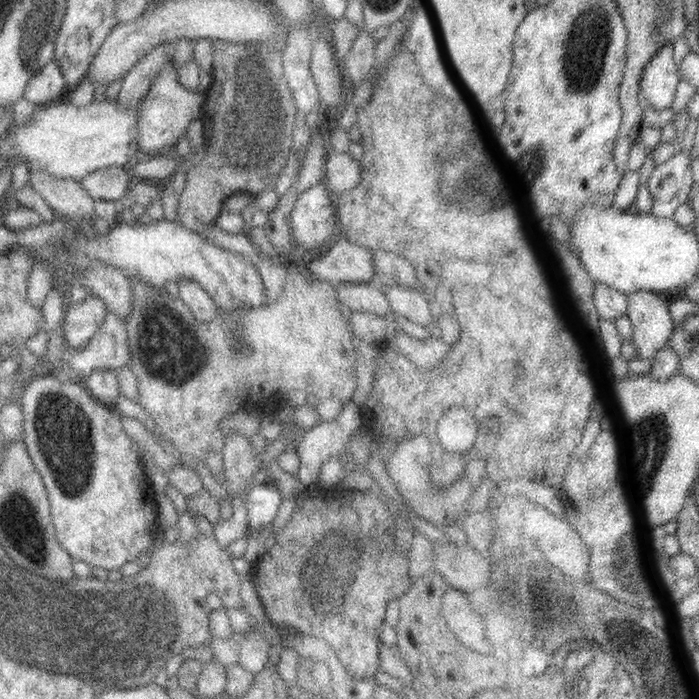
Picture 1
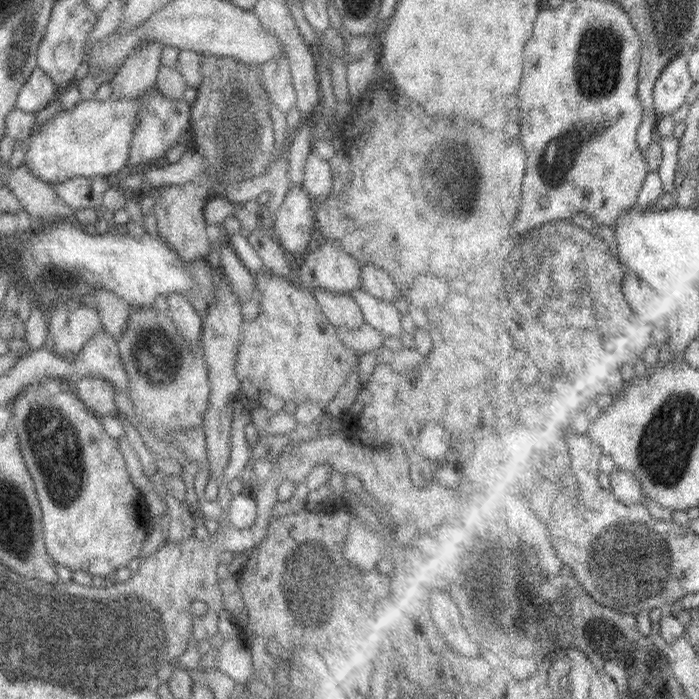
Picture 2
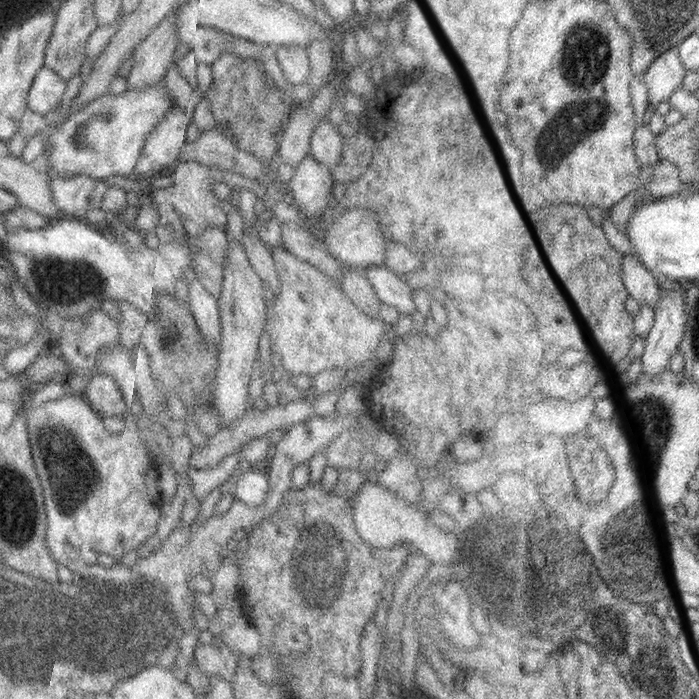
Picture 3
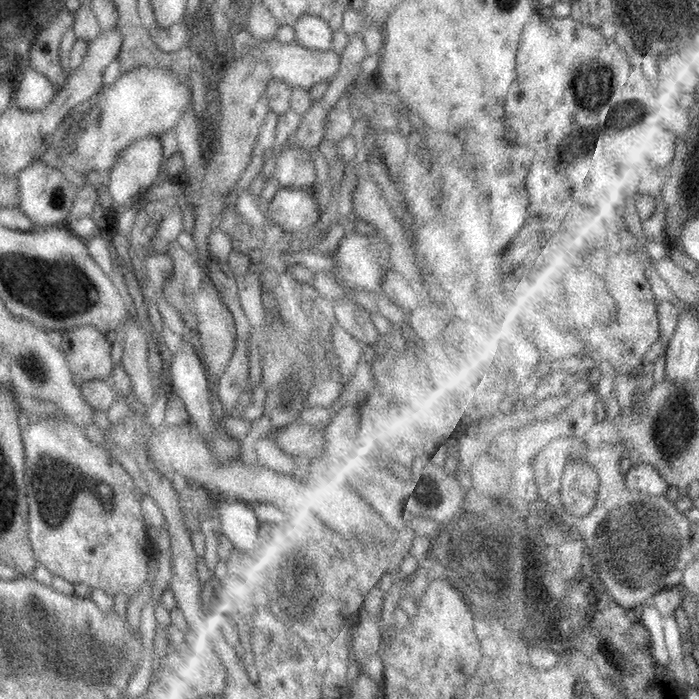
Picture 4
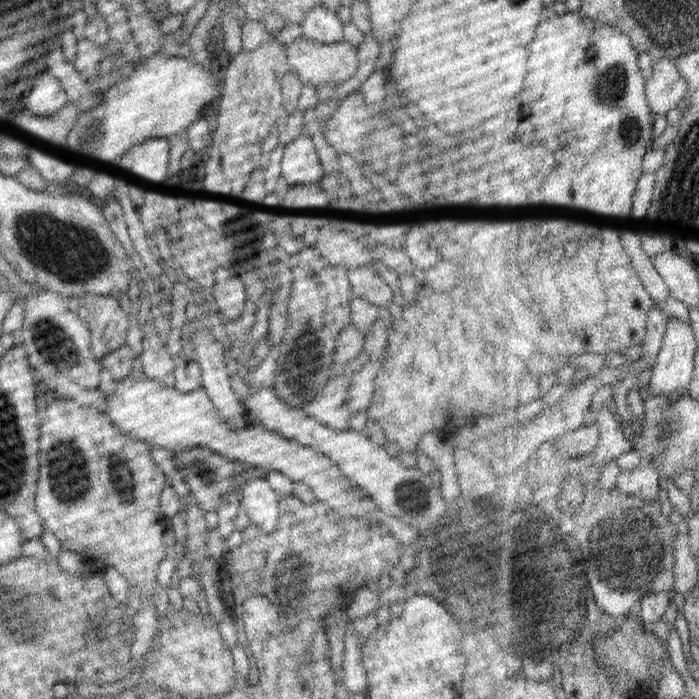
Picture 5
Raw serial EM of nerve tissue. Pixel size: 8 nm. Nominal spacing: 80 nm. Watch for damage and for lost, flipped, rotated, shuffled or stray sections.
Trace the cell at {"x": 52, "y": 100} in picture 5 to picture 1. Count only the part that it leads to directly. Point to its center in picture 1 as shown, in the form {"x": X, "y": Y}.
{"x": 43, "y": 89}

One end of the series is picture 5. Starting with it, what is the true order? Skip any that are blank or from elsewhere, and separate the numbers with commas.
5, 4, 3, 2, 1

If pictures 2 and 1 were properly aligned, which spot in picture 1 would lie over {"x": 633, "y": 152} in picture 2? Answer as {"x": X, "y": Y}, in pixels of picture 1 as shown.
{"x": 613, "y": 156}

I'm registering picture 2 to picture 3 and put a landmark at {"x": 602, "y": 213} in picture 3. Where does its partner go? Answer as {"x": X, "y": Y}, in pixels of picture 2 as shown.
{"x": 607, "y": 226}

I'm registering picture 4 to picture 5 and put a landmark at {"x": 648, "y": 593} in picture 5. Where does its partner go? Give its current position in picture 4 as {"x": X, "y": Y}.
{"x": 658, "y": 584}

